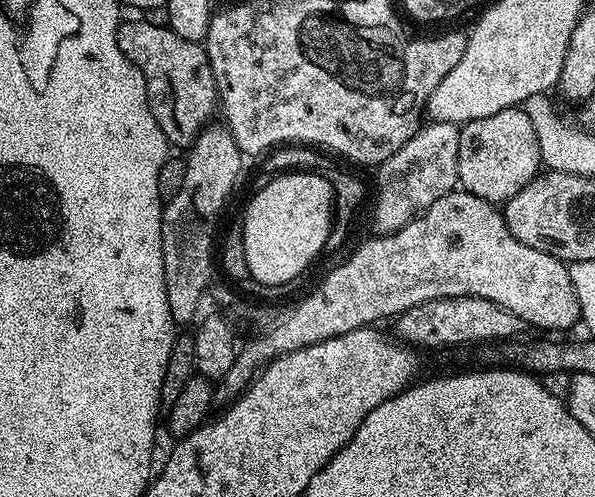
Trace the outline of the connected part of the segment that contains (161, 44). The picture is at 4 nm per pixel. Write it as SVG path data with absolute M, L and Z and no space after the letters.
M135 18L135 20L125 19L120 25L118 34L118 50L126 54L126 58L146 78L146 98L150 102L150 114L154 114L154 122L162 130L162 134L168 140L169 145L176 144L181 150L187 149L200 137L201 132L209 125L212 115L218 112L218 97L216 94L216 83L214 74L210 70L208 61L208 51L204 49L203 43L195 44L186 38L178 38L172 28L162 26L150 26L150 23Z

